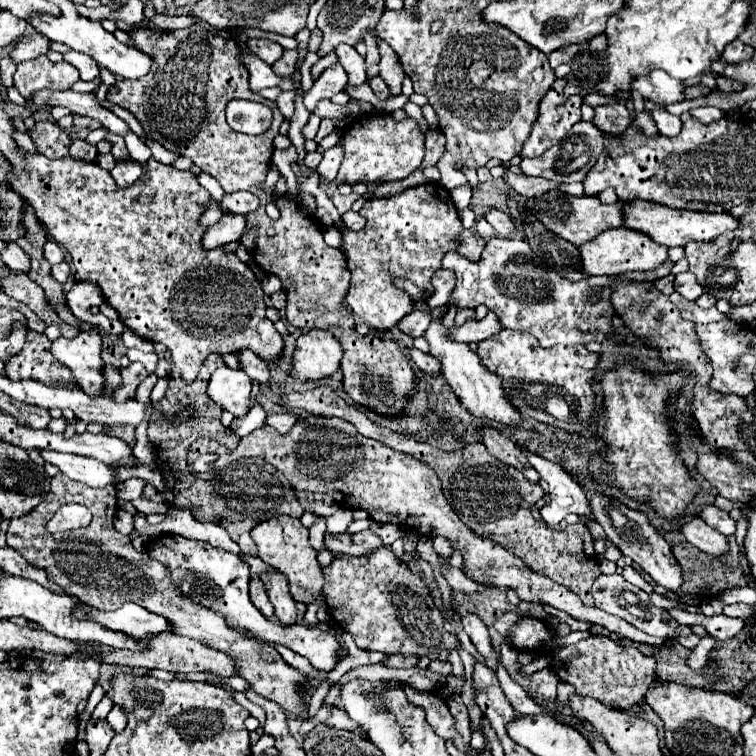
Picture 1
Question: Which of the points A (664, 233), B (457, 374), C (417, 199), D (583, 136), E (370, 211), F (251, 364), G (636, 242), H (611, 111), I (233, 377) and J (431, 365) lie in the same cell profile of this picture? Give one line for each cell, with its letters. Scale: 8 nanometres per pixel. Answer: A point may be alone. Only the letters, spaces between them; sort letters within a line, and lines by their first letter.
A
B
C E
D
F
G
H
I
J

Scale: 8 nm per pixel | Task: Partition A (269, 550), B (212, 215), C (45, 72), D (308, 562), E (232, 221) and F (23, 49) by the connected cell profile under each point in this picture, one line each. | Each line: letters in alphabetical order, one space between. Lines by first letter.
A D
B
C
E
F

